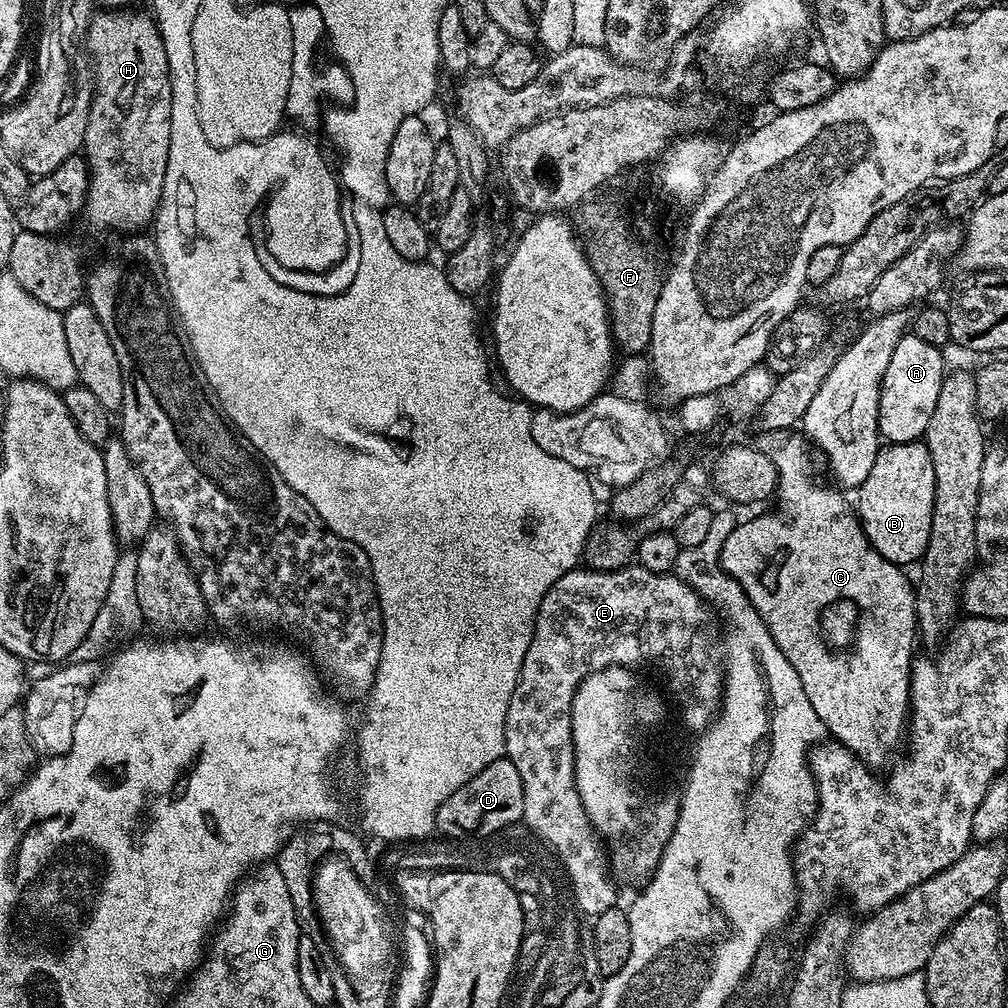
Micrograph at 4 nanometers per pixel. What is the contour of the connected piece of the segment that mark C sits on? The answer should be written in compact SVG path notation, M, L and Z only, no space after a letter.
M776 434L768 442L770 454L773 456L776 467L776 490L775 499L780 499L780 504L784 507L784 516L756 516L753 520L737 523L736 528L726 540L726 546L722 546L720 551L720 564L728 571L728 575L733 576L737 583L742 586L746 598L758 610L770 638L782 650L786 656L786 662L798 670L798 678L802 678L802 690L806 690L806 698L810 698L810 706L814 706L814 714L823 722L827 735L843 748L849 748L853 754L864 761L869 766L880 764L896 748L896 743L901 743L906 732L906 721L910 715L910 705L908 703L908 678L912 674L912 662L914 651L908 645L908 640L917 639L918 629L916 626L916 594L914 584L908 581L908 576L903 567L894 562L890 562L868 541L868 535L864 532L864 526L860 523L859 515L848 508L848 500L843 491L835 487L827 488L824 484L815 484L808 471L812 468L812 456L808 453L810 444L803 435L797 434Z

